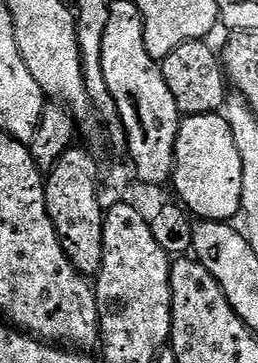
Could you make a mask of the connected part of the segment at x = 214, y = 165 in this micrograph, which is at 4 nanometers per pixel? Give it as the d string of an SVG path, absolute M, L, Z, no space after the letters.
M221 112L205 113L195 117L183 116L178 127L176 151L174 152L174 175L172 186L178 192L177 200L195 218L203 221L233 222L242 212L242 164L240 151L236 151L236 139L232 127L228 127Z

